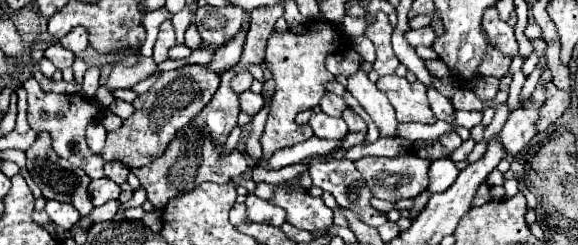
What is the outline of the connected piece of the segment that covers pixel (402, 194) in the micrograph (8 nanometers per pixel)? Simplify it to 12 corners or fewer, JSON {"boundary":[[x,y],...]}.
{"boundary":[[404,154],[354,162],[380,200],[428,188],[430,162]]}

